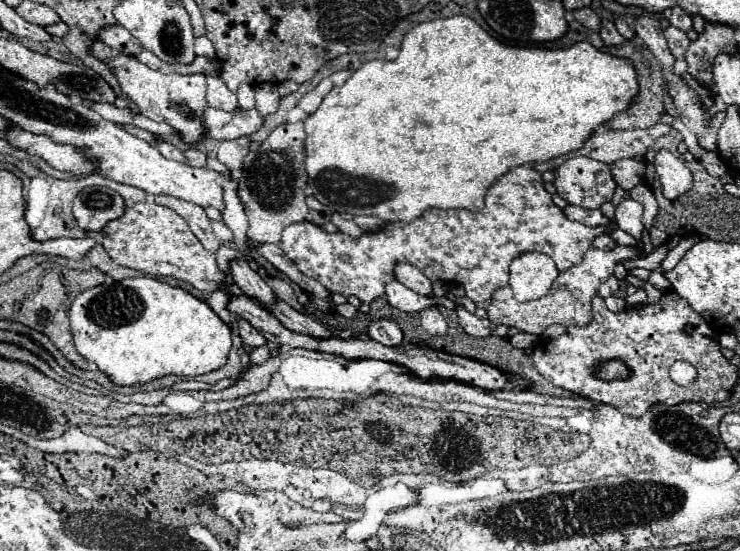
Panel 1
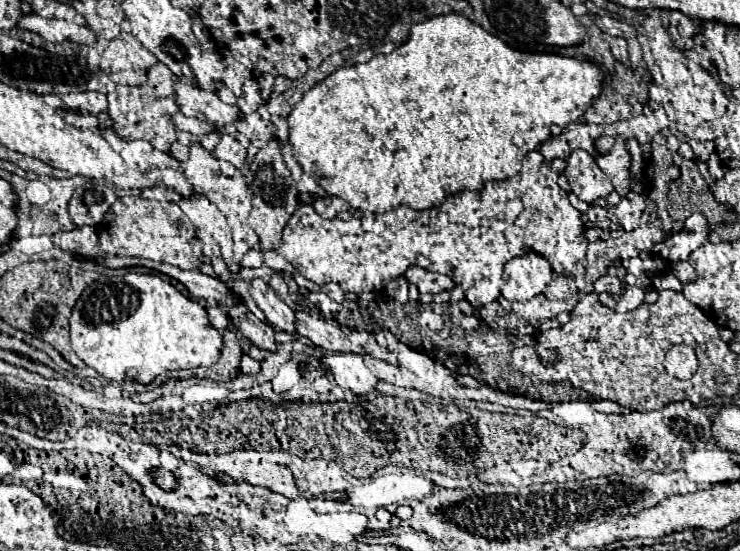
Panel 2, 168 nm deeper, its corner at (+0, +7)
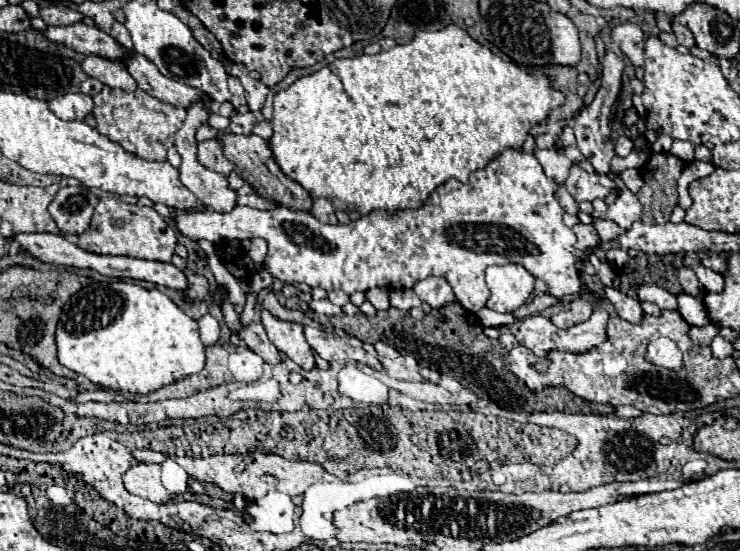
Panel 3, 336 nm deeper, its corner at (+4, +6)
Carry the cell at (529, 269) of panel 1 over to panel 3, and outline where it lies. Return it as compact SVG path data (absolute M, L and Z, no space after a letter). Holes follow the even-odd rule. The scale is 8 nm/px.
M519 264L489 266L487 286L491 296L487 300L487 308L495 312L515 312L531 298L533 282L535 278Z

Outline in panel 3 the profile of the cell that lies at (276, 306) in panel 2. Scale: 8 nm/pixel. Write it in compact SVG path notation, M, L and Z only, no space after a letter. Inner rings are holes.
M261 310L261 324L265 326L269 340L277 346L279 352L283 352L287 358L291 358L303 370L313 370L315 368L313 350L305 340L301 324L281 322L265 310Z

